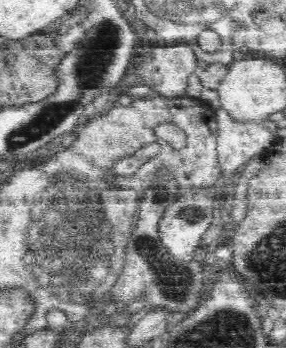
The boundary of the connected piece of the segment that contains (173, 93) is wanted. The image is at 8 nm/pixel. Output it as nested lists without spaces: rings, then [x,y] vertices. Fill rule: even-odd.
[[[187,43],[154,45],[144,61],[135,69],[135,73],[140,77],[140,83],[157,91],[162,97],[184,97],[188,87],[188,77],[196,73],[198,62],[192,46]]]

